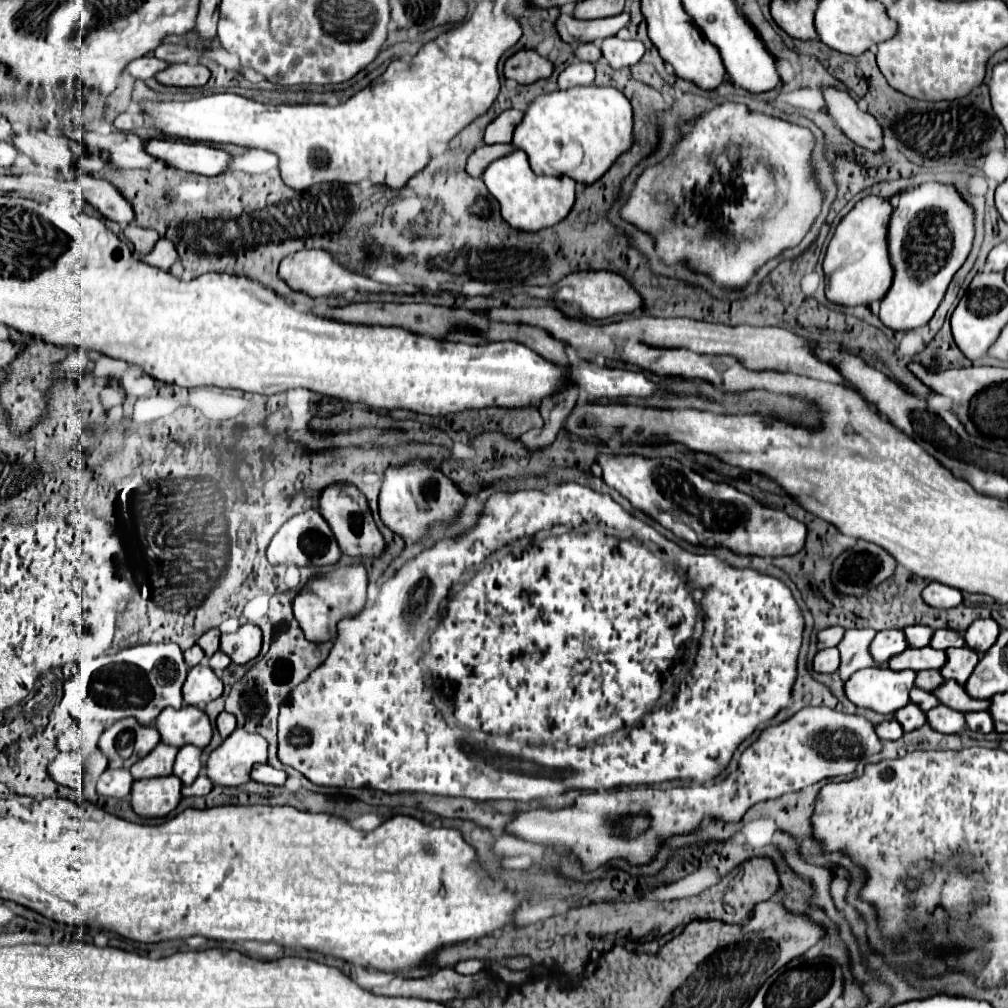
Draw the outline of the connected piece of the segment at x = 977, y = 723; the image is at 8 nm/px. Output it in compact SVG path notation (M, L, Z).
M988 711L966 713L966 725L968 725L968 729L980 731L980 733L992 733L994 731L994 721L992 721L992 715Z

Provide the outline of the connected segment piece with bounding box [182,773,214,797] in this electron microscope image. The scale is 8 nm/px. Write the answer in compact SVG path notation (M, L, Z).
M202 773L202 775L198 775L198 779L192 783L192 785L188 785L188 787L184 787L184 797L190 797L190 795L206 795L210 789L212 789L214 785L212 785L212 781Z

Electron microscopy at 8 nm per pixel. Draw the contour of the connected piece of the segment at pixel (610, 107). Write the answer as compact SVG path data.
M572 87L538 95L514 129L512 143L522 149L536 175L568 175L576 183L598 181L616 157L632 145L630 101L612 87Z

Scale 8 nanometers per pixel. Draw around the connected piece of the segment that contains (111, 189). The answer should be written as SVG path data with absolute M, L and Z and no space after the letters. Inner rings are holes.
M84 173L78 177L78 181L82 187L84 199L92 207L96 207L102 213L102 217L106 217L110 221L124 221L124 223L134 221L134 211L132 211L130 203L116 191L116 187L112 183L84 175Z

